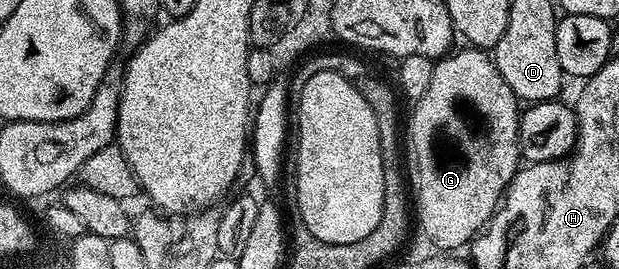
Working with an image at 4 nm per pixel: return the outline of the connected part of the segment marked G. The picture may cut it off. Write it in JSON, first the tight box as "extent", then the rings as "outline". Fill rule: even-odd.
{"extent":[404,49,520,253],"outline":[[[465,49],[466,51],[451,50],[442,56],[434,64],[434,72],[432,73],[432,82],[429,83],[428,89],[424,92],[424,97],[420,97],[413,104],[414,112],[410,115],[410,124],[405,124],[404,135],[410,138],[410,151],[414,155],[418,155],[414,167],[418,172],[414,175],[414,183],[418,186],[418,196],[413,196],[412,203],[416,208],[416,227],[426,234],[426,239],[430,243],[435,243],[435,248],[441,249],[443,252],[450,253],[454,247],[465,248],[467,244],[473,240],[474,236],[485,227],[486,222],[492,218],[498,205],[502,201],[502,196],[506,194],[506,187],[514,180],[514,174],[517,173],[520,166],[520,156],[518,154],[518,117],[520,114],[520,100],[512,93],[512,89],[508,89],[508,81],[504,81],[504,77],[500,77],[500,73],[496,69],[493,58],[485,50],[482,49]]]}

